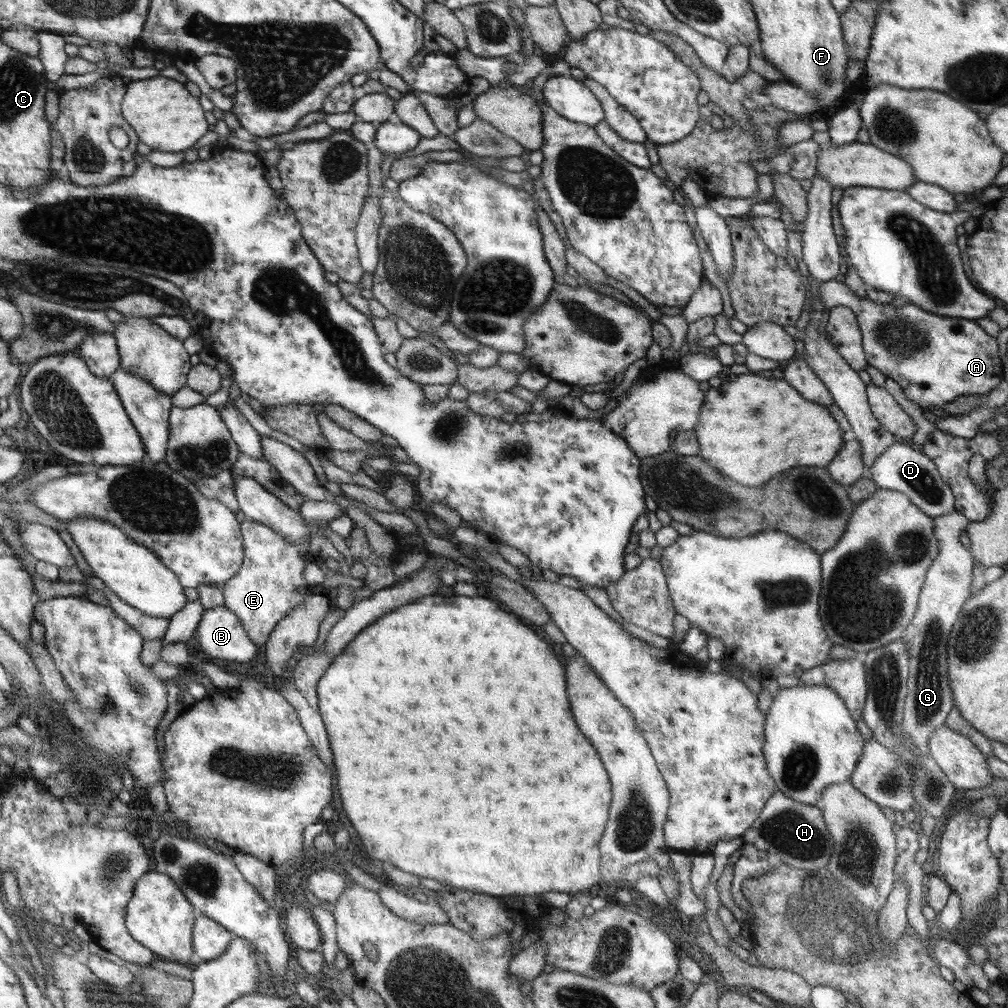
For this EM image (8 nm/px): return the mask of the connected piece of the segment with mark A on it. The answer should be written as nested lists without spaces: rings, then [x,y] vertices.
[[[836,279],[820,282],[817,288],[820,289],[818,291],[820,302],[826,308],[847,306],[856,313],[868,365],[880,370],[886,378],[895,380],[905,393],[905,398],[918,404],[922,412],[932,412],[931,407],[935,406],[944,409],[948,403],[965,395],[985,396],[1003,381],[1003,367],[997,338],[987,334],[976,321],[938,316],[916,304],[906,303],[902,307],[895,307],[891,303],[878,304],[866,297],[858,296],[845,283],[838,282]]]

